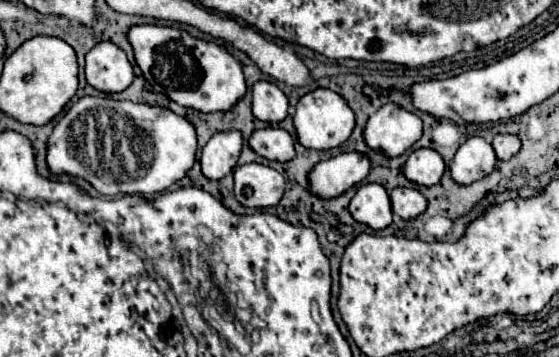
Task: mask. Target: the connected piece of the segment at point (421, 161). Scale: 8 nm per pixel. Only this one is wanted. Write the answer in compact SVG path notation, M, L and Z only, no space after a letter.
M421 148L411 152L411 156L405 162L403 174L409 182L415 182L419 186L433 186L441 180L445 170L443 158L429 148Z

